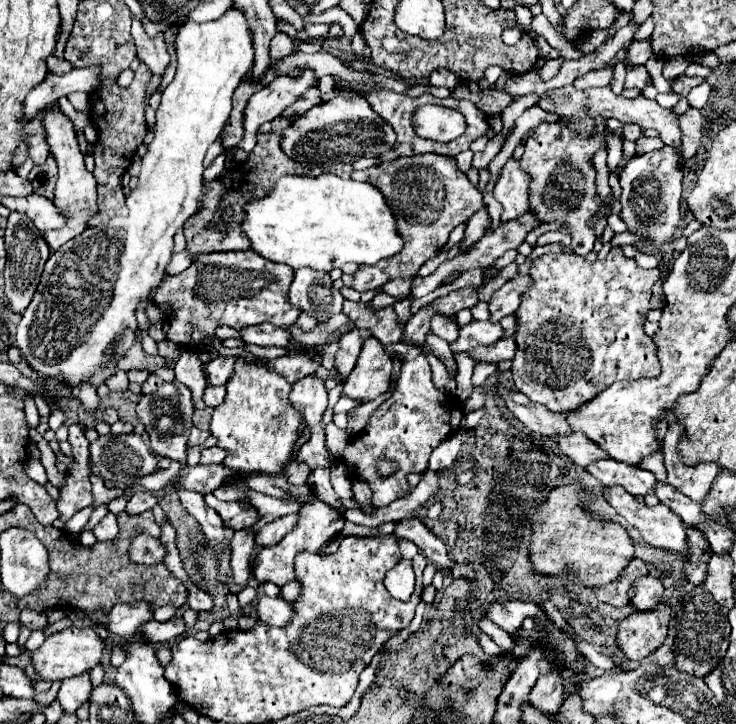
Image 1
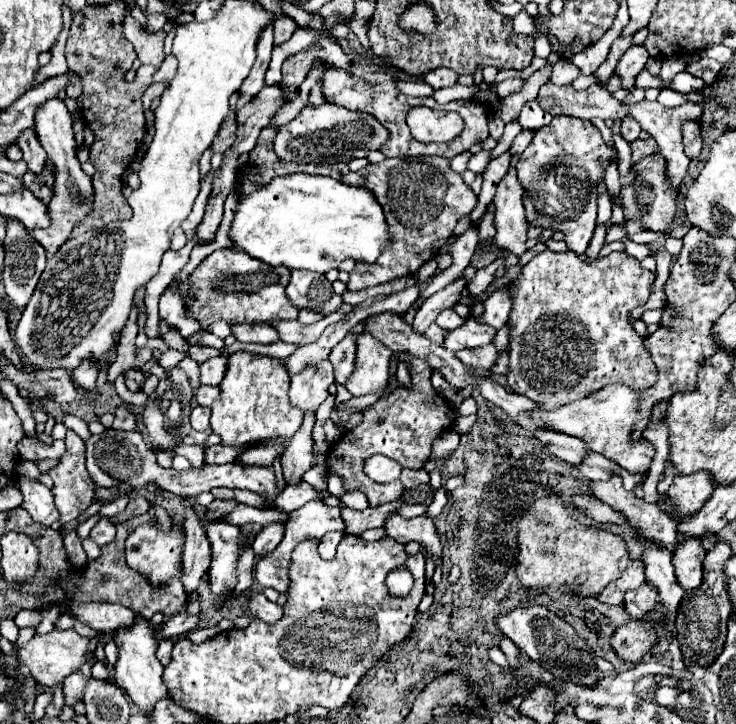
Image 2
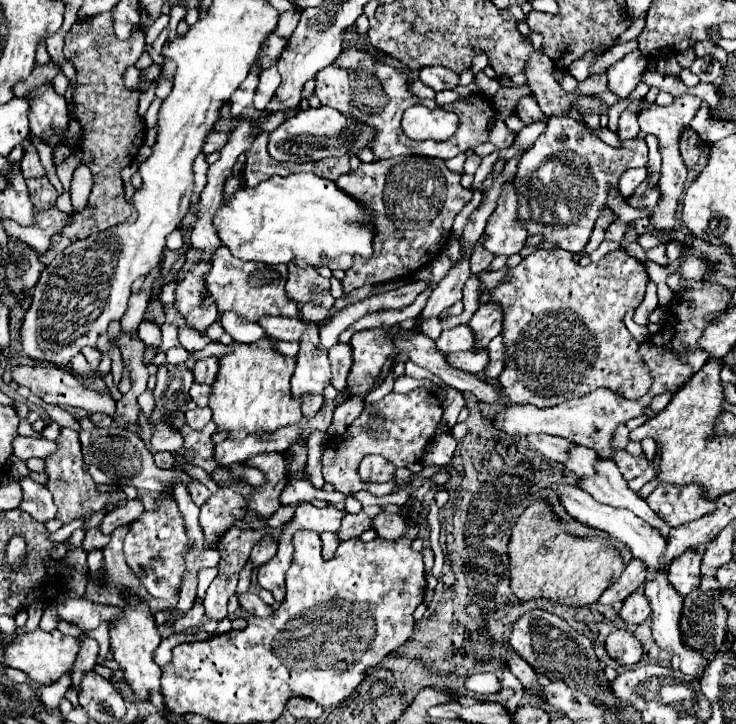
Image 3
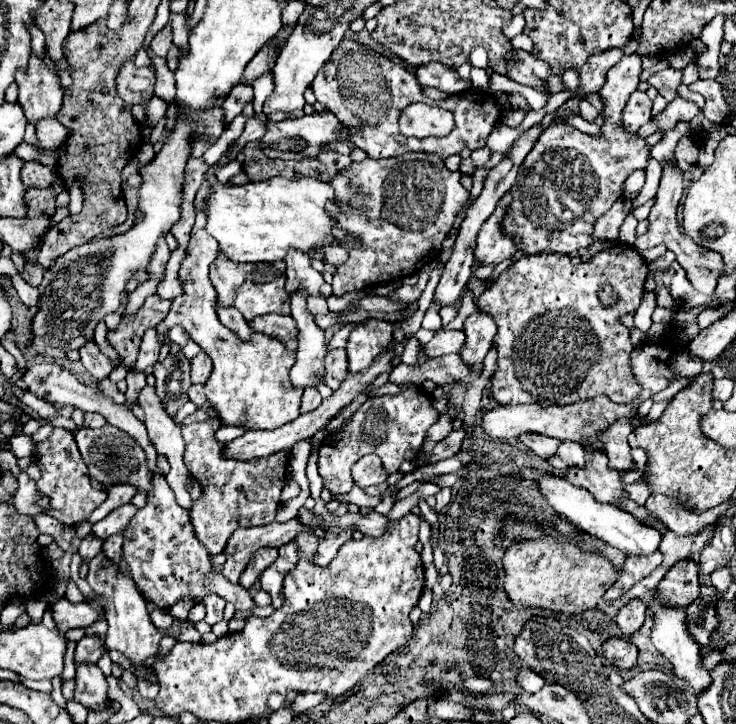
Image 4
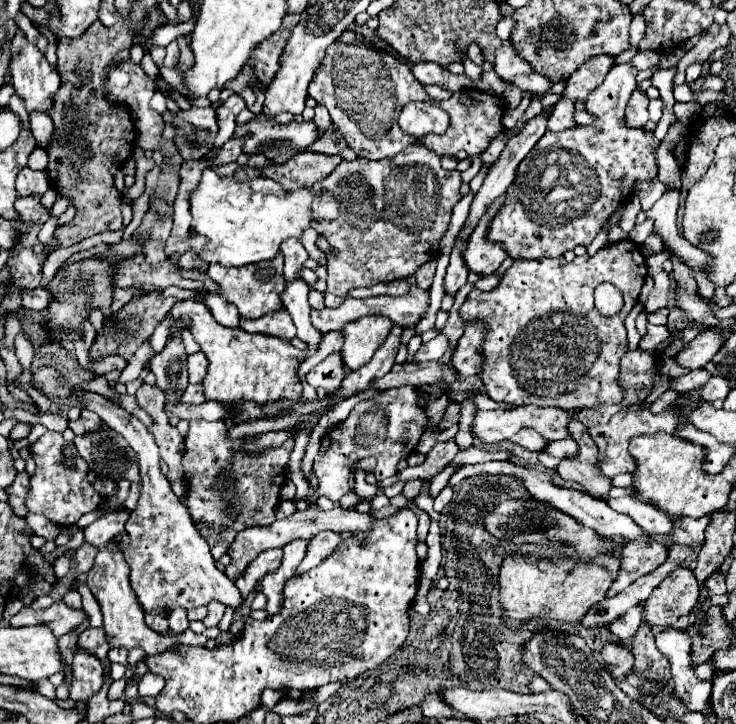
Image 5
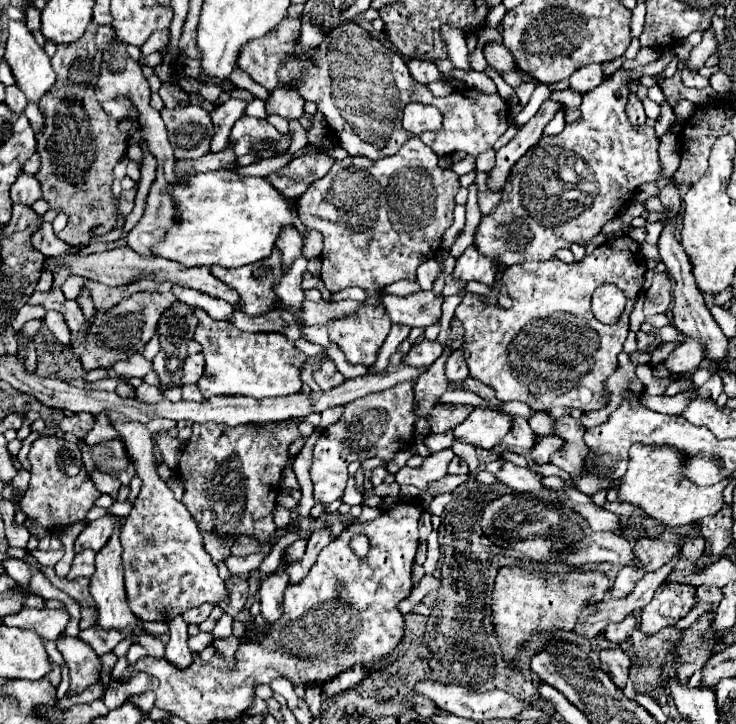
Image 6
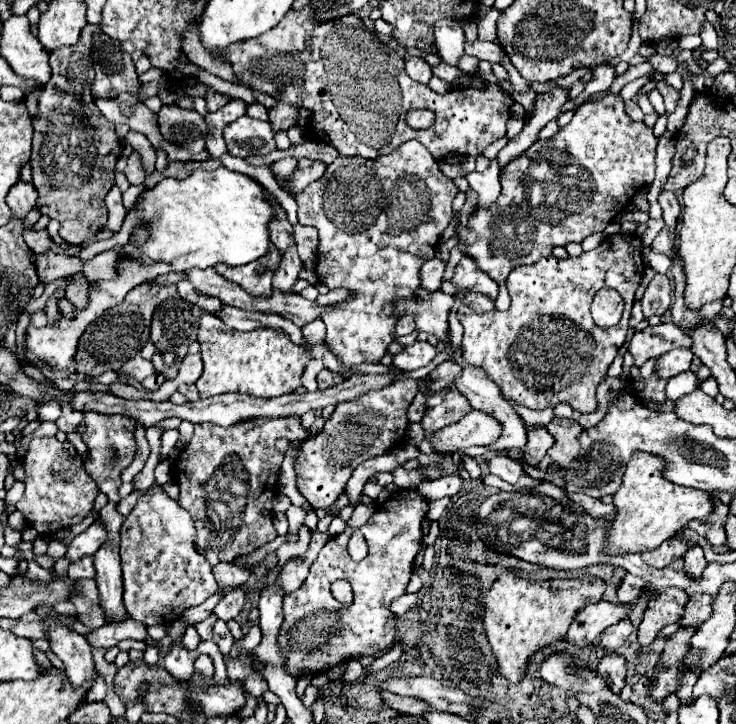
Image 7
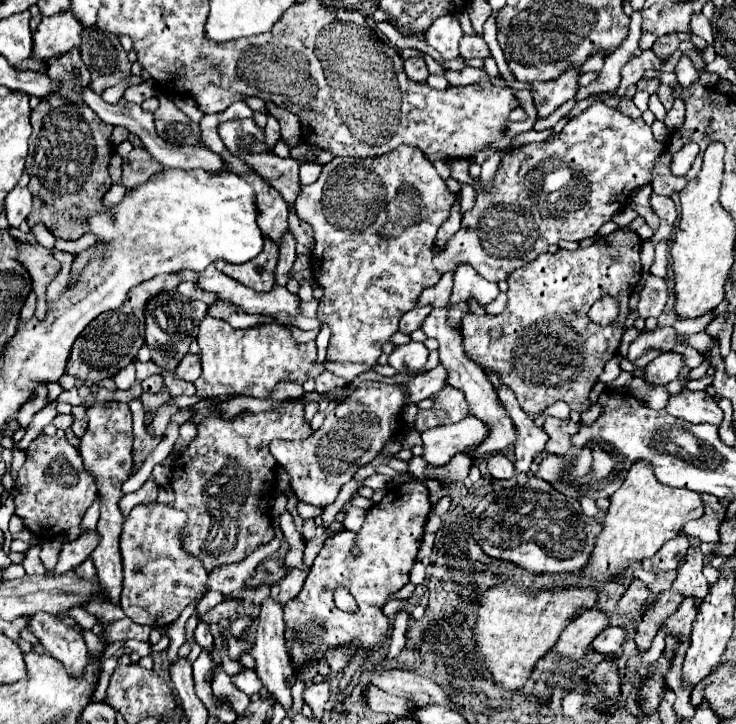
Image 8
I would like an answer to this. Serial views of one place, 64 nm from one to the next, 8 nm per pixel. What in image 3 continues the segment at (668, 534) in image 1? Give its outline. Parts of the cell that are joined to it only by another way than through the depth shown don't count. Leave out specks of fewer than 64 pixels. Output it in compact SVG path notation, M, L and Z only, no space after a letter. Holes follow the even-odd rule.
M600 458L594 464L594 470L596 470L594 476L578 480L582 490L592 494L602 504L608 504L614 508L626 508L626 510L634 512L638 518L642 518L644 522L648 522L656 530L660 530L660 534L664 538L668 538L668 532L670 532L668 524L664 524L664 520L660 520L660 516L656 516L652 512L652 508L648 508L646 500L638 498L636 492L628 488L628 482L622 478L614 460Z

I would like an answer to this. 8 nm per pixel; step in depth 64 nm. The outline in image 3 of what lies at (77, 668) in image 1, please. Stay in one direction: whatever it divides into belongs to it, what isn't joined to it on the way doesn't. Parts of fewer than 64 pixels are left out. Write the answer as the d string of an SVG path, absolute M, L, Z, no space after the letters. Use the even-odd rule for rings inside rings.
M34 630L24 636L12 636L6 644L4 650L4 666L8 668L18 668L28 674L28 678L40 686L50 686L54 684L64 672L72 670L76 654L80 650L80 642L72 636L64 636L60 630L44 632L44 630Z

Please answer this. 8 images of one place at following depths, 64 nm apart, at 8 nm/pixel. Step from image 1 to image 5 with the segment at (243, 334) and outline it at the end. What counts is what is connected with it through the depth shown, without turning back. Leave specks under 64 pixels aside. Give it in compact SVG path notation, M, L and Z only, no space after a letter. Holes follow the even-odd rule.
M202 294L202 302L208 306L212 316L222 324L222 326L238 326L238 310L230 302L226 302L220 294Z

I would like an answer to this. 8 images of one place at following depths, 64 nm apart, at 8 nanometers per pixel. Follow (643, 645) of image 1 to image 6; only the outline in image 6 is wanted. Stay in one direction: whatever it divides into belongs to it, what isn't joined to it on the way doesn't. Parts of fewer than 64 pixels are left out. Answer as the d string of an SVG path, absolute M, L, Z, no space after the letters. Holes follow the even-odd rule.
M608 648L600 652L600 668L612 678L618 688L624 688L630 670L630 658L620 648Z

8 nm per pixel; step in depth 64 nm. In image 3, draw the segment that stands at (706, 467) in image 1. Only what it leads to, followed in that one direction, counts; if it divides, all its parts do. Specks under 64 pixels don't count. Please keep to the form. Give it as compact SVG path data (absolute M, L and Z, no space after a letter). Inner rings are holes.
M660 484L646 502L672 528L698 520L714 510L714 506L700 496L700 488L696 488L696 484L688 488L668 488Z

